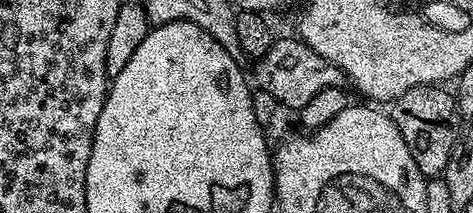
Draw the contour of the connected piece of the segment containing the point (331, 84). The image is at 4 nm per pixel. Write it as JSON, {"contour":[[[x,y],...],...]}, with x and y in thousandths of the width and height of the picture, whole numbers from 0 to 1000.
{"contour":[[[592,178],[577,183],[571,235],[562,235],[562,254],[548,268],[548,277],[539,286],[539,300],[539,408],[554,427],[562,427],[567,441],[575,441],[588,488],[603,512],[605,502],[619,507],[619,516],[643,507],[647,479],[655,479],[655,460],[664,460],[664,441],[672,441],[672,423],[721,408],[732,376],[727,343],[715,329],[715,310],[693,300],[689,272],[681,272],[681,254],[655,235],[655,216],[645,207],[643,192],[632,178],[619,178],[619,188],[592,188]]]}

